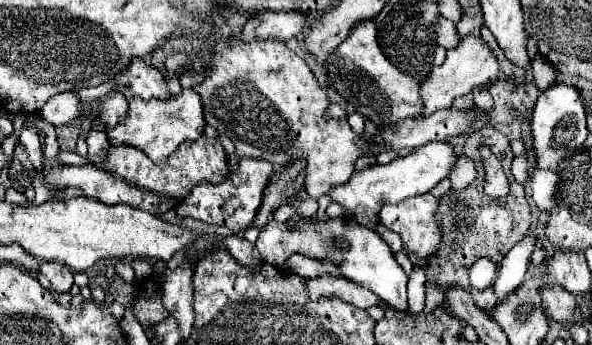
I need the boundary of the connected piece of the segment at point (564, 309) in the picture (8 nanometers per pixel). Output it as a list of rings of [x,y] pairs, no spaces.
[[[546,286],[542,288],[542,308],[544,312],[560,322],[562,326],[572,326],[574,322],[574,314],[576,314],[576,298],[574,294],[566,292],[564,288],[558,288],[558,286]]]

